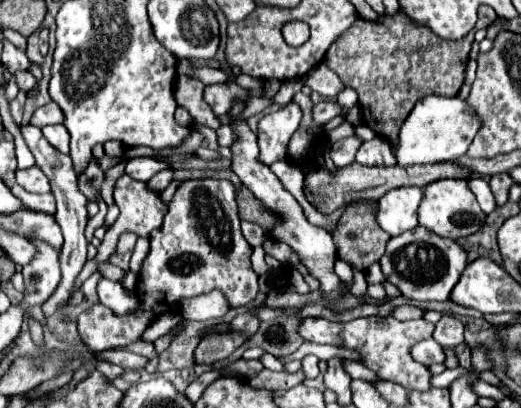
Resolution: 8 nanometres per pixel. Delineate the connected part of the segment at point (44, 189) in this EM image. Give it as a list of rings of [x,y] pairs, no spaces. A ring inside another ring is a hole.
[[[30,167],[30,169],[18,169],[16,171],[16,181],[22,185],[28,193],[50,193],[50,183],[48,177],[40,171],[40,167]]]

